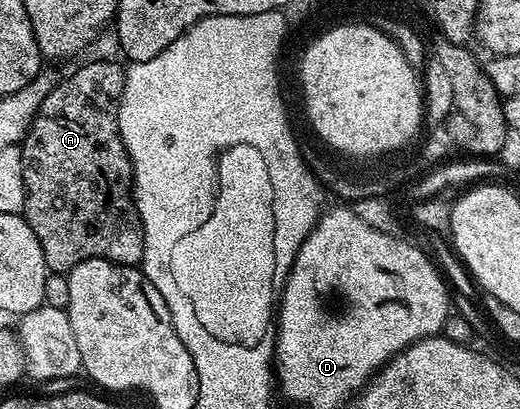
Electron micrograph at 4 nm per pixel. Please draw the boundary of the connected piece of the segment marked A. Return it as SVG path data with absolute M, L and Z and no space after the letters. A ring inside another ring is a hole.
M88 62L78 67L69 78L53 85L19 143L24 181L22 215L34 230L53 274L67 274L90 258L106 258L123 265L143 261L144 229L132 198L132 163L118 124L125 73L125 67L116 62Z

